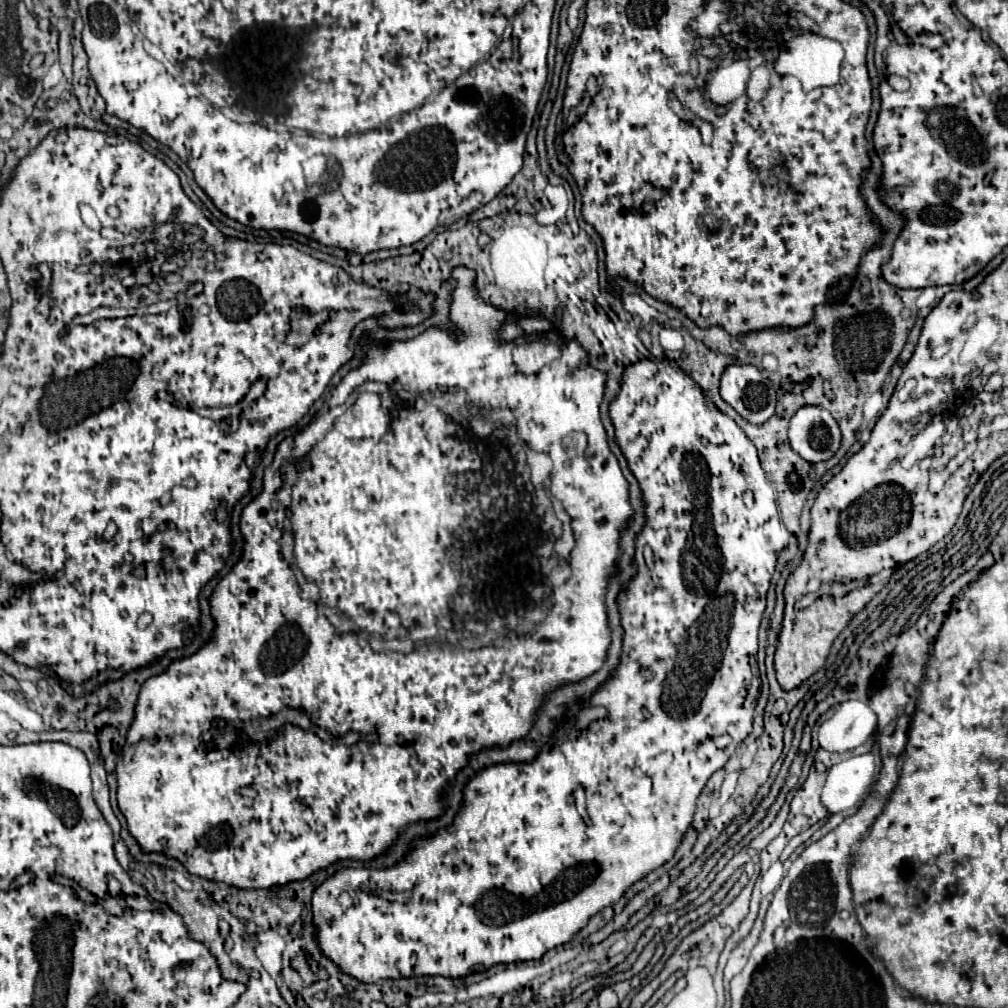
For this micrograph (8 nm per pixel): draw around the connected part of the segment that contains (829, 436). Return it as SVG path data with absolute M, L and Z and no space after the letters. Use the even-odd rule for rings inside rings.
M802 406L790 420L788 440L794 452L814 464L836 454L840 446L840 428L828 410L820 406Z

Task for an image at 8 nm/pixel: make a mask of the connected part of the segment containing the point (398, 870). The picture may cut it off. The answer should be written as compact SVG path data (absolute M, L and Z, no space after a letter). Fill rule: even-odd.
M642 358L642 360L638 360L638 362L634 362L634 364L628 364L628 366L624 368L620 392L616 394L614 402L610 402L610 420L612 420L614 430L616 430L616 434L614 434L616 444L620 446L622 454L624 454L624 456L626 456L626 460L628 460L628 468L632 470L634 478L638 480L638 486L640 486L640 490L642 490L642 502L644 502L644 506L646 506L646 508L644 508L644 514L646 514L646 524L644 524L644 528L640 530L640 534L638 534L638 538L636 538L636 546L634 546L634 566L636 566L636 576L632 576L632 578L628 580L626 588L618 594L618 612L620 612L620 622L622 622L622 628L624 628L624 640L622 640L620 664L616 666L616 670L612 672L612 676L610 676L610 678L608 678L608 680L600 686L600 690L596 690L596 692L592 694L592 698L588 700L590 704L600 704L600 706L581 706L577 713L573 716L576 722L572 722L566 728L566 735L564 737L557 738L556 740L556 745L562 744L565 740L576 740L574 744L568 744L566 748L562 748L562 746L552 746L552 742L548 742L548 744L544 744L544 746L542 746L542 750L540 750L540 752L536 754L536 758L534 758L534 760L530 760L530 762L492 764L492 766L482 768L482 770L480 770L480 772L476 772L476 774L470 778L470 782L464 786L464 790L462 790L464 800L462 800L462 806L460 806L458 814L454 816L452 826L442 828L442 830L436 830L432 836L414 838L414 840L412 840L412 850L408 852L408 856L404 856L404 858L402 858L400 862L396 862L394 866L388 866L388 868L340 868L338 872L334 872L334 874L332 874L326 882L322 882L322 884L314 890L314 896L312 896L312 912L314 912L314 920L312 920L312 924L314 924L314 932L316 932L316 942L318 942L320 950L322 950L322 954L324 954L326 958L330 958L336 966L340 966L340 970L344 970L344 974L348 974L348 976L352 976L352 978L356 978L356 980L360 980L360 982L364 982L364 984L372 984L372 982L378 982L378 980L384 980L384 978L404 978L404 976L408 976L408 978L410 978L410 976L450 976L450 978L462 978L462 976L468 976L468 974L470 974L470 970L472 970L472 966L476 966L476 964L482 964L482 966L488 970L488 968L490 968L490 966L494 966L494 964L510 964L510 962L540 960L540 958L542 958L548 950L552 950L552 948L556 948L556 946L560 946L560 944L566 944L566 942L568 942L568 940L570 940L570 938L572 938L578 930L582 930L582 928L586 926L586 922L590 920L590 916L594 916L594 914L596 914L596 912L600 912L602 908L606 908L606 906L610 906L610 904L618 902L618 900L622 898L622 894L624 894L624 892L626 892L626 890L628 890L634 882L638 882L640 878L644 878L650 870L660 868L666 860L670 860L670 858L674 856L676 846L680 844L680 840L682 840L684 832L688 830L688 826L690 826L690 822L692 822L692 816L694 816L694 810L696 810L696 798L698 798L700 790L704 788L704 784L708 782L708 778L710 778L716 770L720 770L720 768L726 764L726 760L734 754L734 750L738 748L738 744L740 744L740 742L742 742L742 740L750 734L750 730L752 730L752 716L754 716L754 706L756 706L756 702L754 702L754 704L750 704L750 706L748 706L748 704L744 704L744 702L746 702L746 684L748 684L748 680L752 678L752 670L750 670L750 662L748 662L748 658L750 658L750 656L756 656L756 650L758 650L758 628L760 628L760 620L762 620L762 614L764 614L764 608L766 608L766 590L768 590L768 584L770 584L770 578L772 578L772 572L774 572L776 554L778 554L778 552L780 552L780 550L788 544L788 530L784 528L784 524L780 524L778 504L774 502L774 494L776 494L776 490L774 490L774 486L770 486L770 484L768 484L765 472L762 470L762 466L760 466L760 460L758 460L756 448L754 448L754 444L746 438L746 434L740 430L740 426L738 426L738 424L736 424L736 422L734 422L728 414L724 414L724 412L716 410L716 406L712 406L712 402L708 402L708 394L704 394L704 390L700 390L700 388L696 386L696 382L692 382L692 376L690 376L690 374L684 374L684 370L680 370L680 368L672 366L668 360L648 360L648 358ZM746 490L750 490L750 492L754 494L754 504L752 504L752 506L746 506L746 504L742 502L742 496L744 496L744 492L746 492ZM646 546L648 546L648 548L652 548L652 554L654 554L654 556L652 556L652 564L650 564L650 566L646 564L644 554L642 554ZM720 736L728 736L732 742L718 742L718 738L720 738ZM576 809L582 818L585 818L586 820L589 820L590 818L590 822L592 822L590 826L586 826L586 824L584 824L584 820L582 820L580 816L576 816ZM368 884L382 884L382 886L378 886L376 890L370 890L372 886L368 886ZM386 892L400 894L400 898L394 898L394 900L382 898L382 894L386 894Z

